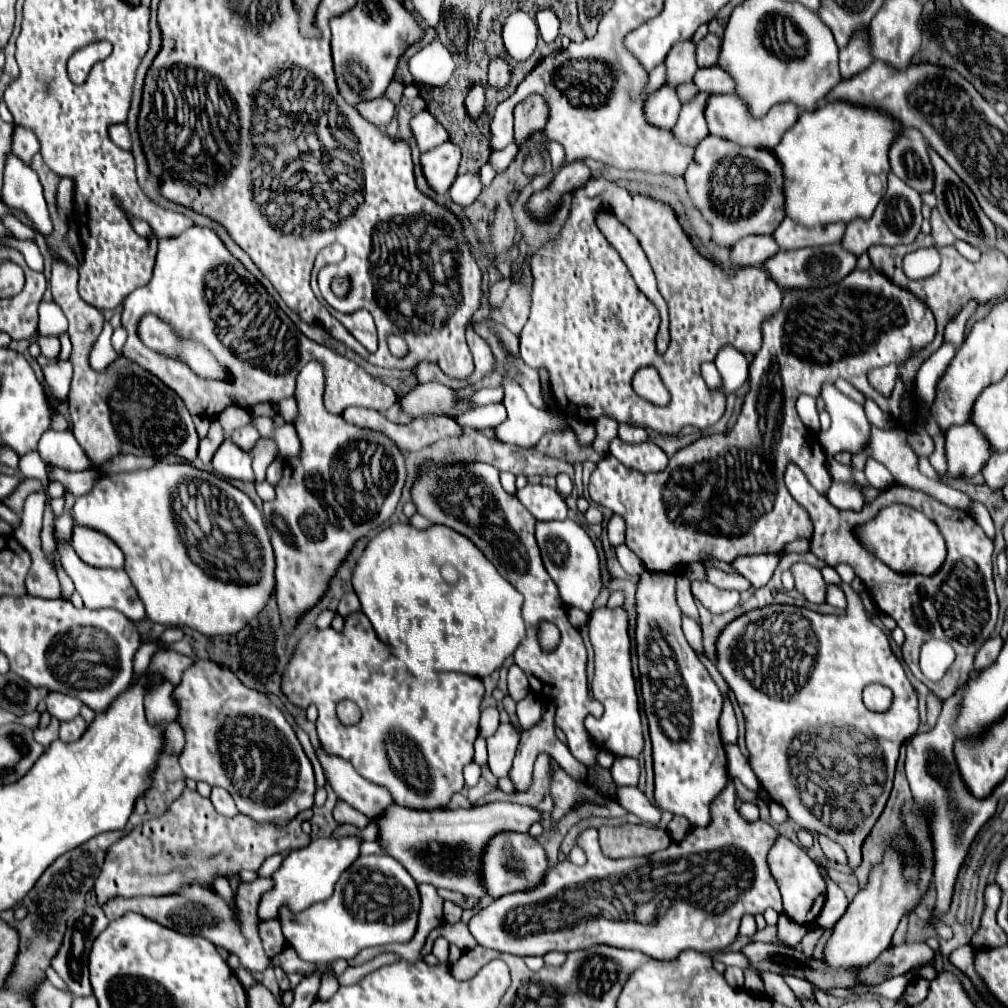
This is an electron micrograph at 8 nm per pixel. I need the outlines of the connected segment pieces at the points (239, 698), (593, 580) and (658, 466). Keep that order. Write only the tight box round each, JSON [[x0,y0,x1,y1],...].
[[174,660,314,826],[536,520,602,612],[608,438,668,472]]

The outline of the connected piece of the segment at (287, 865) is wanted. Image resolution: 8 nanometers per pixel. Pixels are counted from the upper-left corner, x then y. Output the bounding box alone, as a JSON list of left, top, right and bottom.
[258,836,362,920]

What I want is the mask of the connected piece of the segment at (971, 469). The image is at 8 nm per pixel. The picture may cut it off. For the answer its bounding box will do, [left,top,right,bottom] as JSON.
[946,422,994,476]

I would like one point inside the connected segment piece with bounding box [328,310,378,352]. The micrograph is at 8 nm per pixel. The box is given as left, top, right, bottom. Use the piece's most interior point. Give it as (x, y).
(361, 326)

